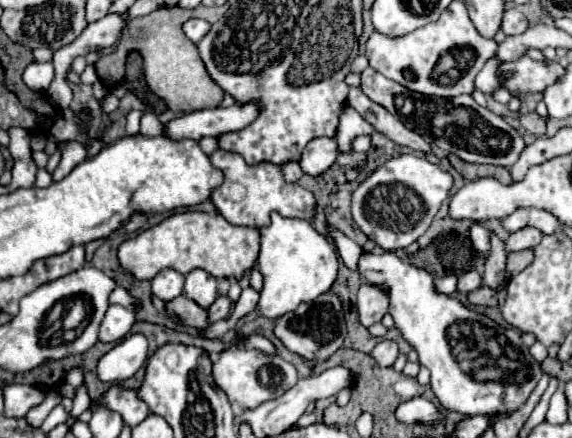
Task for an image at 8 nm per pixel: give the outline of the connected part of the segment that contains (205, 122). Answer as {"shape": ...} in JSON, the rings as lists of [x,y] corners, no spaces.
{"shape":[[[256,104],[246,106],[230,106],[230,108],[210,108],[210,110],[196,110],[184,116],[170,120],[164,126],[164,134],[170,138],[192,138],[200,140],[202,136],[218,136],[224,132],[242,130],[258,116]]]}

